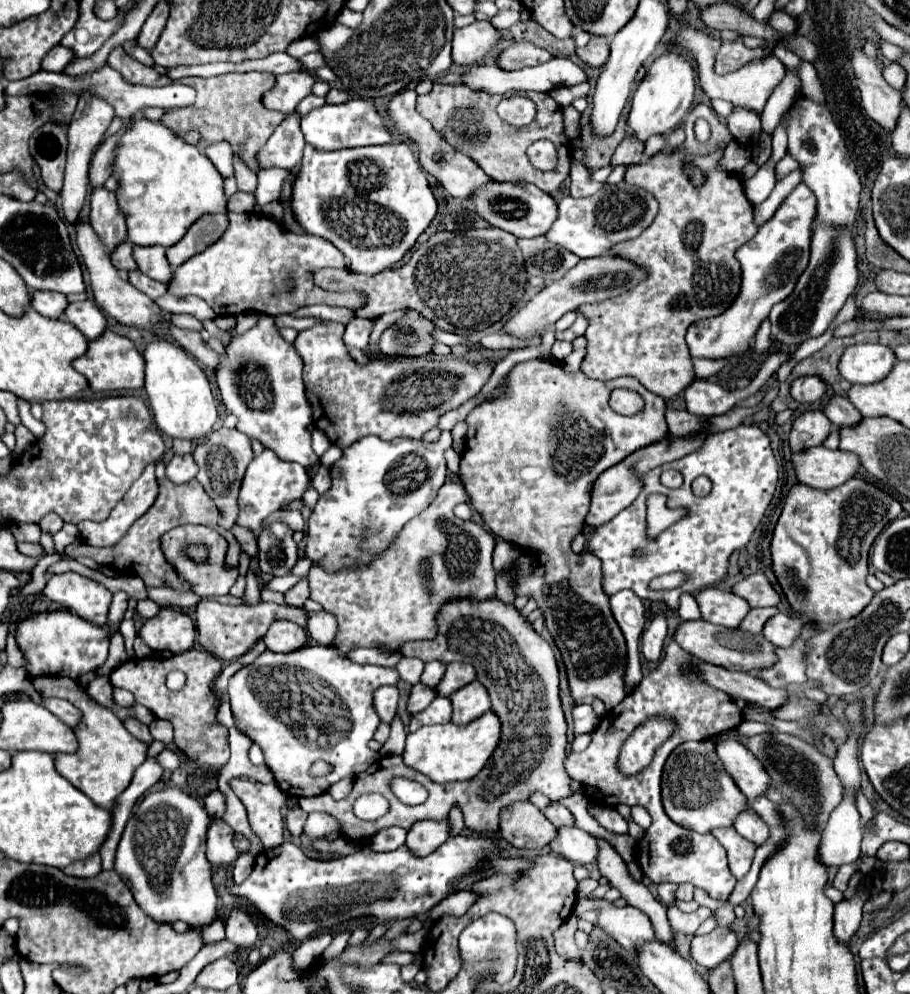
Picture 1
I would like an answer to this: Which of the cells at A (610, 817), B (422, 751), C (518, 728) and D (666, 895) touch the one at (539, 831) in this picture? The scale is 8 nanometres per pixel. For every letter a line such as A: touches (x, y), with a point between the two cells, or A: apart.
A: apart
B: apart
C: touches (505, 808)
D: apart

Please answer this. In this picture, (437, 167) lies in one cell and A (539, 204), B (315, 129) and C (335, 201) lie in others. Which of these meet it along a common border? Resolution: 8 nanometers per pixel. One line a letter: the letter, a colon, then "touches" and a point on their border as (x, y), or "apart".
A: touches (480, 187)
B: touches (390, 124)
C: touches (419, 157)

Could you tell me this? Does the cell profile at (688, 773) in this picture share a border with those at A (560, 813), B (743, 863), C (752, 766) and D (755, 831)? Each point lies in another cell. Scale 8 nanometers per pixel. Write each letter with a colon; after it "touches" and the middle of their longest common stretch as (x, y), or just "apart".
A: apart
B: touches (721, 827)
C: touches (730, 774)
D: touches (739, 814)

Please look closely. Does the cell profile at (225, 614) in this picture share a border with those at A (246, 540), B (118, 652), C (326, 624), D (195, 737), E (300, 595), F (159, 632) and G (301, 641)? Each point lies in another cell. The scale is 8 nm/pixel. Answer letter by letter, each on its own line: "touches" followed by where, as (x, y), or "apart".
A: apart
B: apart
C: touches (306, 618)
D: touches (213, 655)
E: touches (295, 606)
F: touches (195, 627)
G: touches (286, 620)

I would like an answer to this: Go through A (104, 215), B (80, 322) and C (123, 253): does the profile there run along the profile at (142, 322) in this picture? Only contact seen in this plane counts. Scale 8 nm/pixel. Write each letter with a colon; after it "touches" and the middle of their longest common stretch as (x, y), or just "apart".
A: touches (99, 237)
B: touches (100, 308)
C: touches (113, 262)

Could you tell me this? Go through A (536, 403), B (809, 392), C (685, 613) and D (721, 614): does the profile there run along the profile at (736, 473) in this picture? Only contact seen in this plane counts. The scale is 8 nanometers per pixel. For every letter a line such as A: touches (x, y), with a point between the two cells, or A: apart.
A: touches (641, 483)
B: apart
C: touches (680, 597)
D: touches (704, 588)

